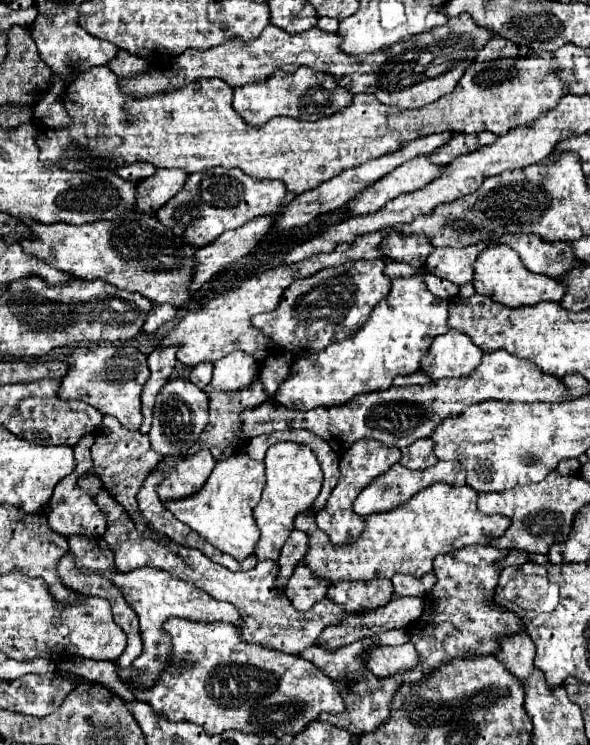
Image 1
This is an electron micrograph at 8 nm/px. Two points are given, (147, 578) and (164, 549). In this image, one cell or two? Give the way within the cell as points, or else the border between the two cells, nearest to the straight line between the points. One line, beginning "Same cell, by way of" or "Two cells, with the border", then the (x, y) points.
Two cells, with the border (115, 569), (118, 572), (131, 572), (138, 568), (157, 568), (168, 571), (173, 577), (184, 579), (187, 583), (191, 583)

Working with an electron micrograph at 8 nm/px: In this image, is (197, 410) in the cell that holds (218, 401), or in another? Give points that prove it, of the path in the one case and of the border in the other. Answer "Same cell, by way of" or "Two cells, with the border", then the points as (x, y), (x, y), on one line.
Two cells, with the border (185, 457), (192, 444), (196, 443), (196, 440), (199, 439), (205, 427), (209, 424), (209, 396), (189, 380)

